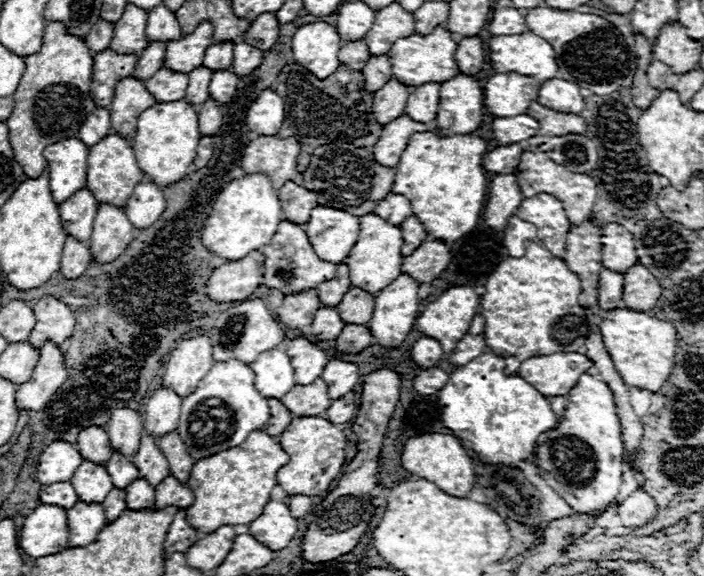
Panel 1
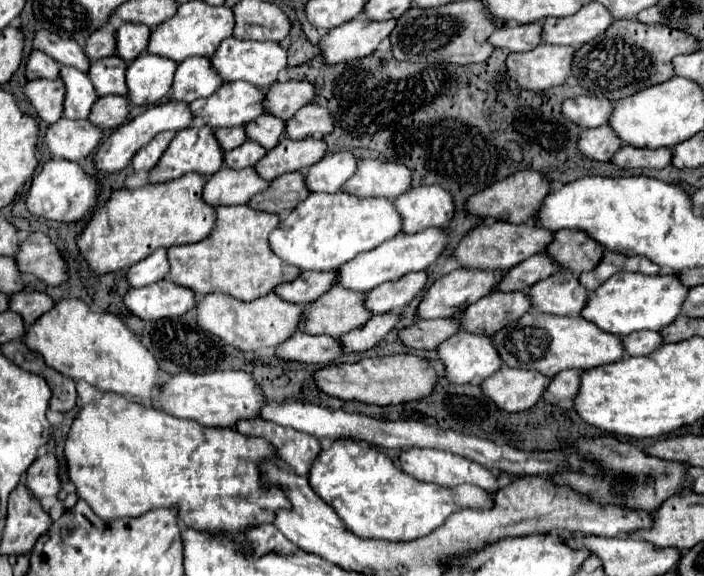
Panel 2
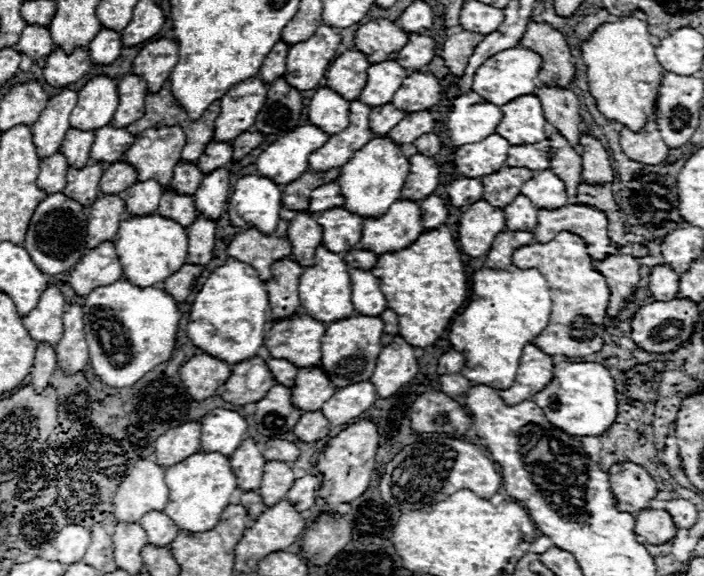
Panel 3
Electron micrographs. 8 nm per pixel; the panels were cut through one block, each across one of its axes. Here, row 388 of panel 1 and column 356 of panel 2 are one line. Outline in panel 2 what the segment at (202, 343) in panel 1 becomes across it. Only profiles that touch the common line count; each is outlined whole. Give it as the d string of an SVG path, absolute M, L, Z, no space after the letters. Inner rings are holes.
M362 160L358 172L342 188L344 192L354 192L356 196L386 196L390 200L398 198L410 188L412 170L404 164L384 162L384 160Z

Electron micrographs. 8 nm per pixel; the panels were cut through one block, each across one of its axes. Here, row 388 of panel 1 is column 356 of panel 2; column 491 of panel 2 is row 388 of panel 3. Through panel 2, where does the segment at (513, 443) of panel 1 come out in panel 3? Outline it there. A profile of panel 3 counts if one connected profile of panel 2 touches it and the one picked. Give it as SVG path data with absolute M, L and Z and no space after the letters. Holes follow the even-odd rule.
M490 268L478 270L472 278L468 304L464 312L452 320L448 330L452 348L466 356L466 364L460 374L496 390L510 388L516 378L524 344L532 342L548 326L550 306L550 288L540 272L520 268L512 272Z

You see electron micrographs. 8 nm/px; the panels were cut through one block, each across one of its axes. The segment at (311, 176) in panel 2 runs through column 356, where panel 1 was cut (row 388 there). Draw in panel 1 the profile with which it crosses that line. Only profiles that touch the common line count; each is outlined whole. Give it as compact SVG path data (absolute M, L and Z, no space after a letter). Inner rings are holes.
M158 388L146 404L146 422L144 430L158 440L166 432L172 432L178 428L180 418L180 404L182 400L168 388Z

